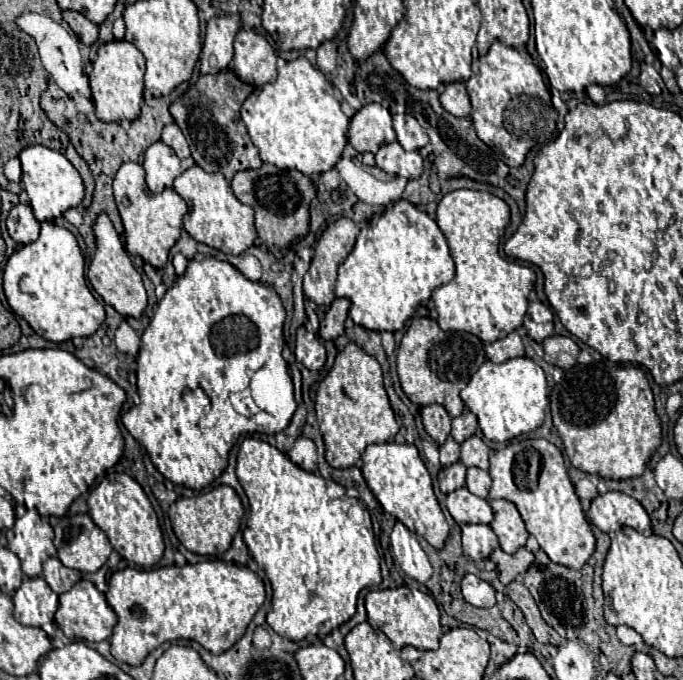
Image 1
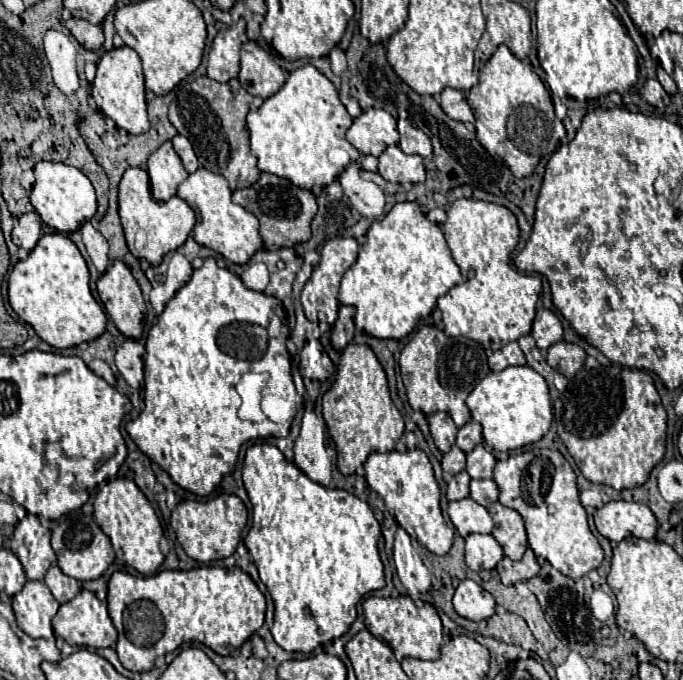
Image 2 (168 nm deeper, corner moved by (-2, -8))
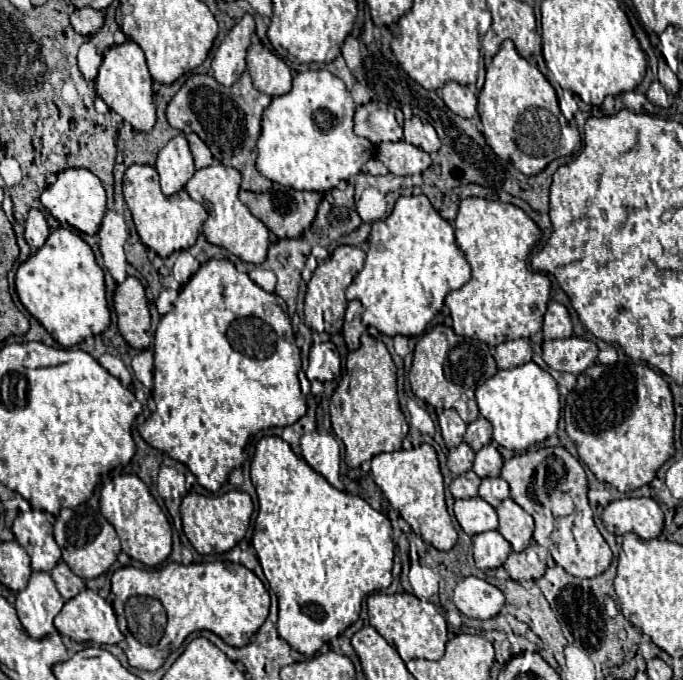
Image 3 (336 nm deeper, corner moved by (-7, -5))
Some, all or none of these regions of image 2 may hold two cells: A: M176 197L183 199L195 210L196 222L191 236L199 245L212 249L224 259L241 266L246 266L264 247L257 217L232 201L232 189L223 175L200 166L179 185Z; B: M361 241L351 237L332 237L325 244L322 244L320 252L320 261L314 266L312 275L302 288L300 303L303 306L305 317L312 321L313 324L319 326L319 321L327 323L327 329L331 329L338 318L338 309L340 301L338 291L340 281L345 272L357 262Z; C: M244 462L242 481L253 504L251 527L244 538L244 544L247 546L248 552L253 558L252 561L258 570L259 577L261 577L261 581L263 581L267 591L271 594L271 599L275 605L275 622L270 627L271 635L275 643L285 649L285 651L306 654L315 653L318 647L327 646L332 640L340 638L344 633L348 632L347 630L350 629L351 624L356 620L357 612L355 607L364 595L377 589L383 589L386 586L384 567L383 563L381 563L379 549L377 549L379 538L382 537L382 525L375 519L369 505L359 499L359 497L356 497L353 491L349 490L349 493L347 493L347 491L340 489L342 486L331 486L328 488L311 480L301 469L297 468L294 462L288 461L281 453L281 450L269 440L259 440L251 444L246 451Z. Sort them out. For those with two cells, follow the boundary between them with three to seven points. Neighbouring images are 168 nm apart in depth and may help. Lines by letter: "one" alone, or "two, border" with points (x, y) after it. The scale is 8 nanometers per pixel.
A: one
B: one
C: one

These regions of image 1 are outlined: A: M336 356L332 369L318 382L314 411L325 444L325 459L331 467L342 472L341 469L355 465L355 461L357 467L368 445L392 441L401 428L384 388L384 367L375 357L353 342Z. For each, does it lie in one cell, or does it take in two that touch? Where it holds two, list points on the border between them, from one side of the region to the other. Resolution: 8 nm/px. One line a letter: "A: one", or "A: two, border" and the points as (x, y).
A: one

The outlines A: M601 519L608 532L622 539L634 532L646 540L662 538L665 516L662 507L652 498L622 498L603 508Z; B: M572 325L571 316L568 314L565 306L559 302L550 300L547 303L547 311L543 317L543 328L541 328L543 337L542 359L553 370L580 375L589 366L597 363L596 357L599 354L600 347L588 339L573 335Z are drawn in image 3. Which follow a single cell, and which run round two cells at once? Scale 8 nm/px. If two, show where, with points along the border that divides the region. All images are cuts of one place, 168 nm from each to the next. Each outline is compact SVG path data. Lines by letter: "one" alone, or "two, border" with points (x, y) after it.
A: one
B: two, border (573, 335), (558, 338), (543, 341)

